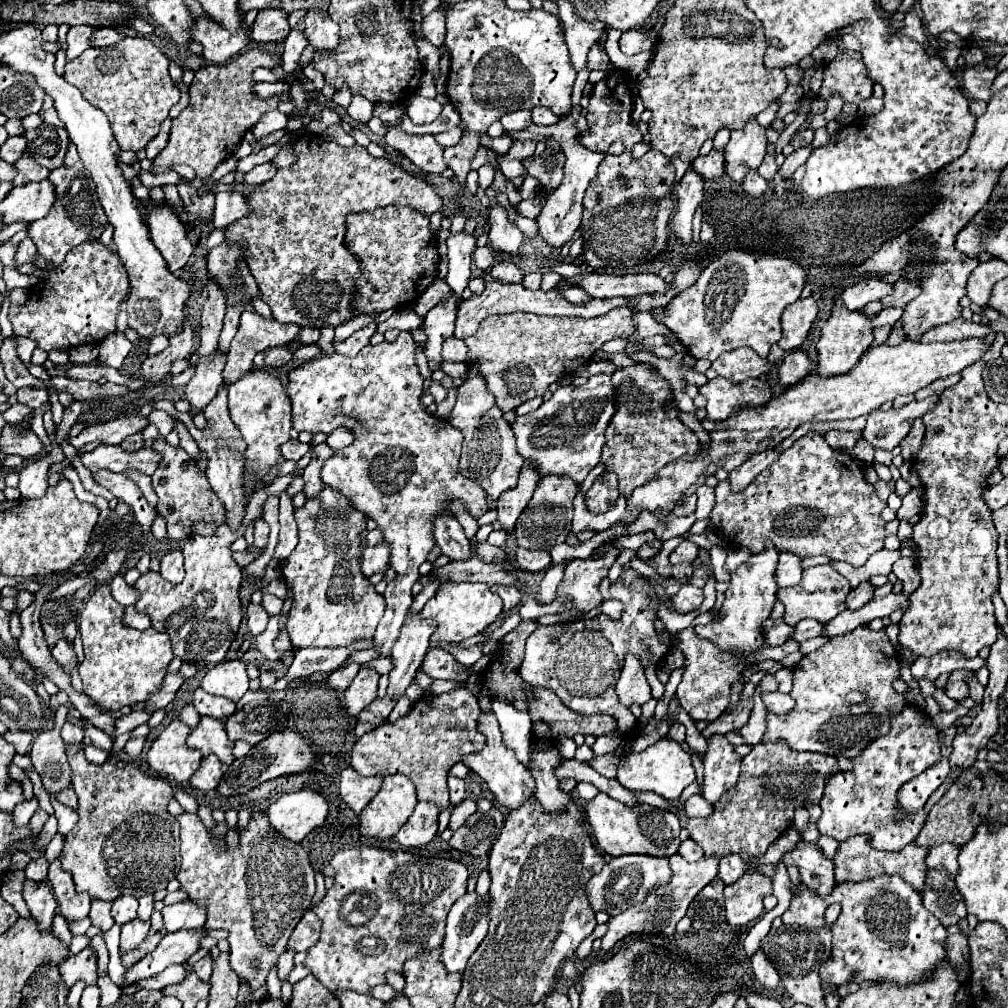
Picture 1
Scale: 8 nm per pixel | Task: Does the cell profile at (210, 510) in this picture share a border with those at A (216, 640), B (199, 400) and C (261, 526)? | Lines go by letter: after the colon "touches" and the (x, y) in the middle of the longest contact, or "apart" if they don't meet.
A: touches (207, 534)
B: apart
C: apart

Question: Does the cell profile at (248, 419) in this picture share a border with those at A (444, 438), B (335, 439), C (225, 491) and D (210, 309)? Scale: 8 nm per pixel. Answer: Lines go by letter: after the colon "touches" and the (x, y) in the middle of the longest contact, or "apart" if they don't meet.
A: touches (290, 409)
B: apart
C: touches (237, 428)
D: apart

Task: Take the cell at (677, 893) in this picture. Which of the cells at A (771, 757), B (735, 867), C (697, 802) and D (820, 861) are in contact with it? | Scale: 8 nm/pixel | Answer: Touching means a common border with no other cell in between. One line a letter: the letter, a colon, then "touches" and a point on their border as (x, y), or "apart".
A: touches (711, 856)
B: touches (718, 867)
C: apart
D: apart

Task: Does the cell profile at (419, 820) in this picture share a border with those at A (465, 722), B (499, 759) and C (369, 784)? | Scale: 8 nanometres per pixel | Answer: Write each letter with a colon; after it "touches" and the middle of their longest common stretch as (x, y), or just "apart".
A: touches (432, 801)
B: apart
C: apart

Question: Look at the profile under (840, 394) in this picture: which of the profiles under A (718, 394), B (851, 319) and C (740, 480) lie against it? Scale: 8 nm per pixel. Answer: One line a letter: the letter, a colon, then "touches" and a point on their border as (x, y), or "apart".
A: touches (741, 404)
B: touches (843, 372)
C: touches (759, 451)

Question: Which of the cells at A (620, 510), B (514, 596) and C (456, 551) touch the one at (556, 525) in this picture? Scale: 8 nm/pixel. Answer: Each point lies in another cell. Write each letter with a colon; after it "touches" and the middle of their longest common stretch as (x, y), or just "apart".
A: touches (573, 509)
B: apart
C: apart

